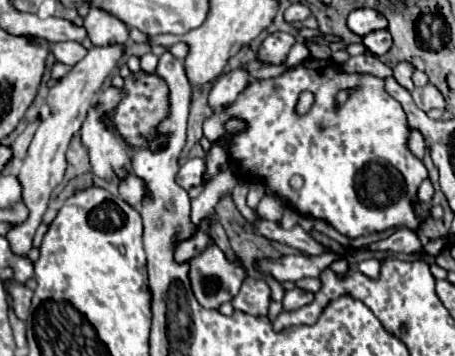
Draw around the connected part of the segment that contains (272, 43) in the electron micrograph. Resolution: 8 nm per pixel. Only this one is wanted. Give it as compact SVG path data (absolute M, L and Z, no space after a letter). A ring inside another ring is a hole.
M271 33L263 43L261 43L261 49L259 49L259 55L257 59L265 61L265 63L275 63L275 65L281 65L289 53L289 49L293 47L295 43L295 37L289 35L289 33Z

